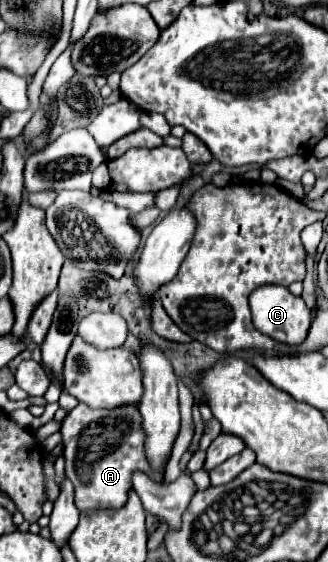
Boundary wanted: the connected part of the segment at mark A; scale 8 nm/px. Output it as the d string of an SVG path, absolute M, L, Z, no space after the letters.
M77 404L67 412L59 432L65 446L67 478L71 478L75 486L75 504L79 510L121 508L127 502L133 470L145 470L153 480L159 478L147 464L143 452L145 434L141 428L141 414L135 406L93 410L87 404Z

